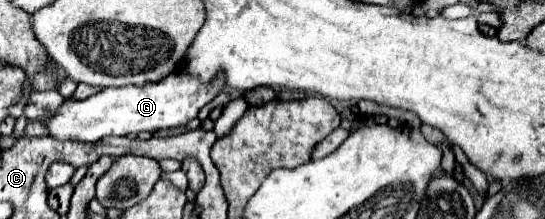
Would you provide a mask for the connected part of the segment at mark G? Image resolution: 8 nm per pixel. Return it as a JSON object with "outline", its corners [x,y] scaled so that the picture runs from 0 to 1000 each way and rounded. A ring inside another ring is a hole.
{"outline":[[[323,324],[294,379],[275,379],[264,397],[187,406],[154,461],[117,461],[117,479],[81,562],[92,589],[92,616],[103,635],[143,635],[161,653],[180,644],[194,616],[250,616],[257,598],[286,607],[341,571],[407,406],[411,324],[404,324],[385,379],[371,379],[345,324]]]}

